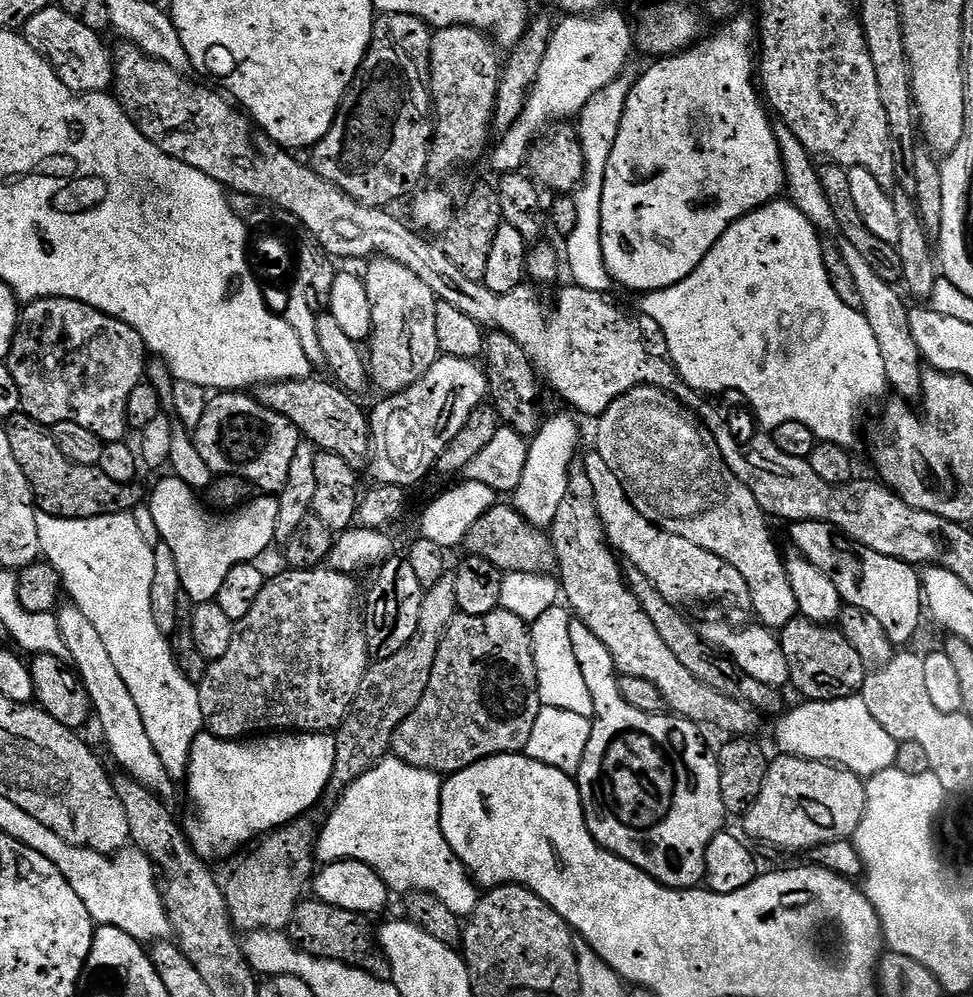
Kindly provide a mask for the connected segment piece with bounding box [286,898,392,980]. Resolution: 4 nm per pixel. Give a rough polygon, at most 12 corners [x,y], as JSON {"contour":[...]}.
{"contour":[[305,898],[286,932],[317,960],[391,980],[357,913]]}

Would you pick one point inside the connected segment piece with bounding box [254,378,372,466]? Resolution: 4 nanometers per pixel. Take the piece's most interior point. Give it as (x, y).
(325, 416)

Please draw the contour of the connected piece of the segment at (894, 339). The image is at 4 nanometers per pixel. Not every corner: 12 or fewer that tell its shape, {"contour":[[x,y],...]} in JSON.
{"contour":[[850,242],[838,244],[882,362],[904,402],[921,395],[909,305]]}

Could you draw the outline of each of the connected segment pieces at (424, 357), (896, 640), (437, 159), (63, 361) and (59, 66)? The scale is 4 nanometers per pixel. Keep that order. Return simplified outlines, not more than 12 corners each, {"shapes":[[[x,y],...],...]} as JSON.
{"shapes":[[[402,262],[362,276],[366,368],[405,392],[442,355],[434,290]],[[826,522],[793,549],[893,645],[920,628],[921,573]],[[476,28],[433,31],[429,177],[489,147],[502,60]],[[23,305],[6,363],[23,415],[129,435],[126,322]],[[49,6],[22,35],[77,94],[113,87],[105,37]]]}

